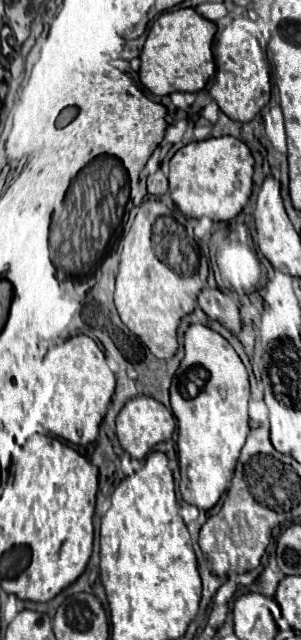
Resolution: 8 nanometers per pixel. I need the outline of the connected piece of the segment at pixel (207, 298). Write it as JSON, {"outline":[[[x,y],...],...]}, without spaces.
{"outline":[[[205,288],[199,292],[199,308],[219,324],[223,324],[233,334],[241,332],[241,318],[239,318],[239,306],[233,298],[225,296],[219,290]]]}

